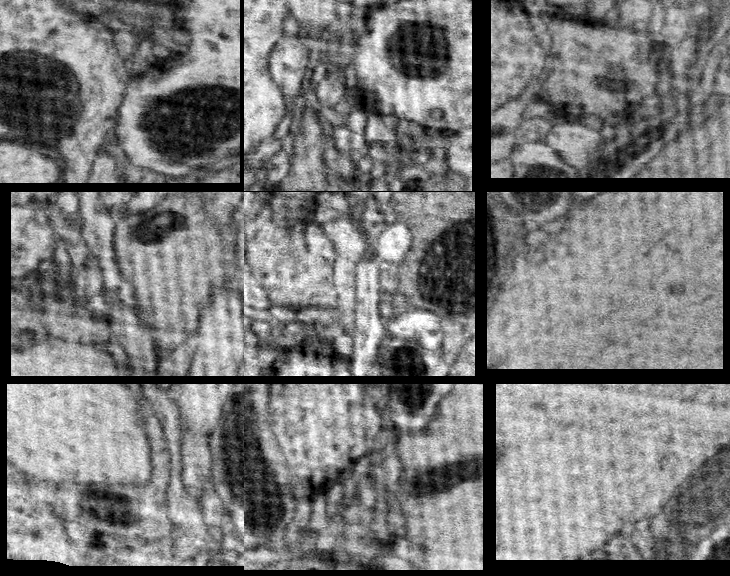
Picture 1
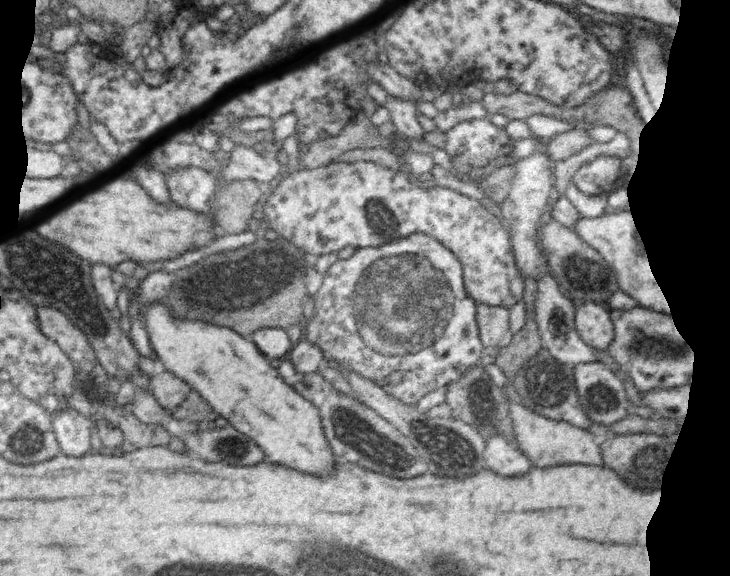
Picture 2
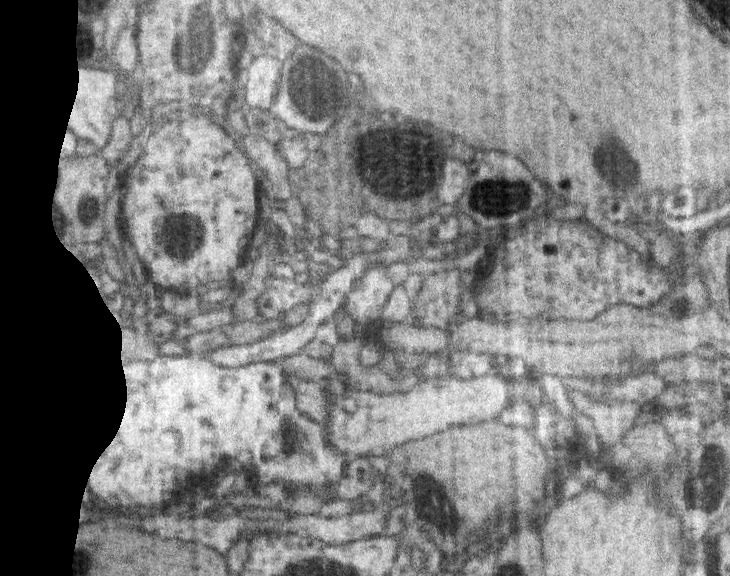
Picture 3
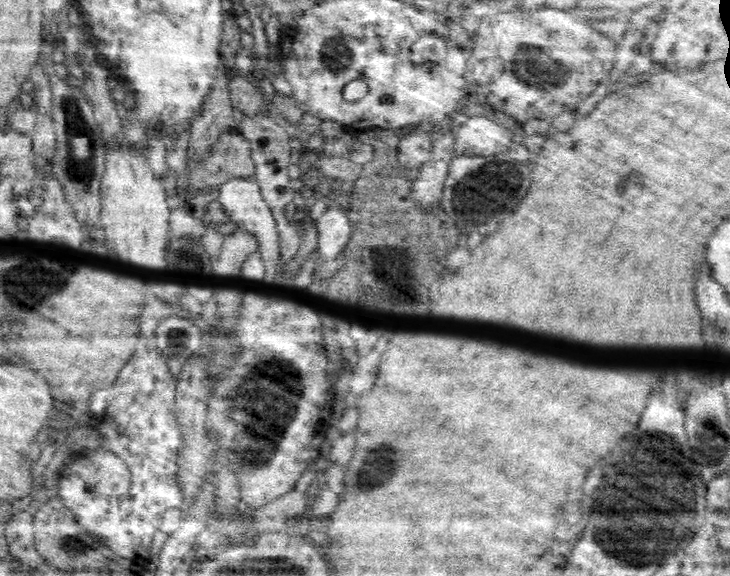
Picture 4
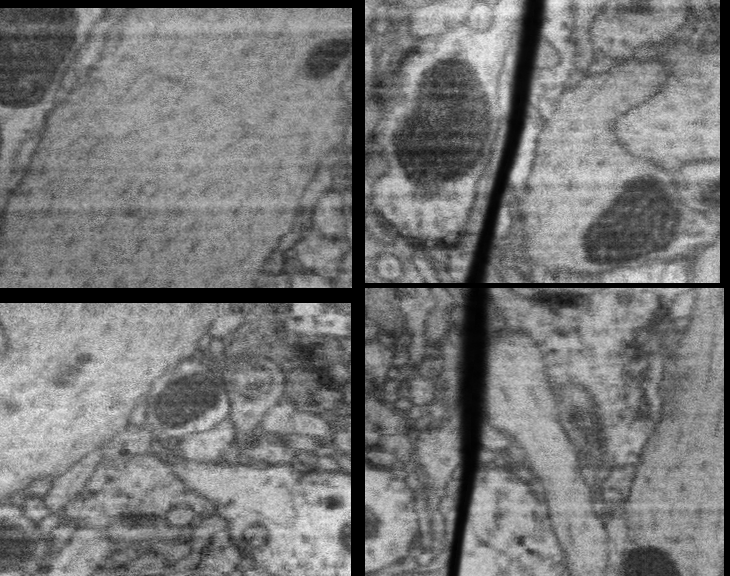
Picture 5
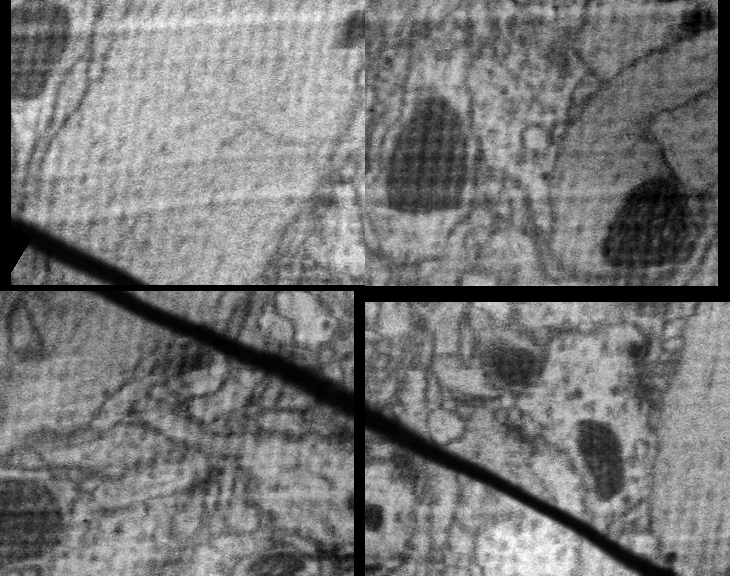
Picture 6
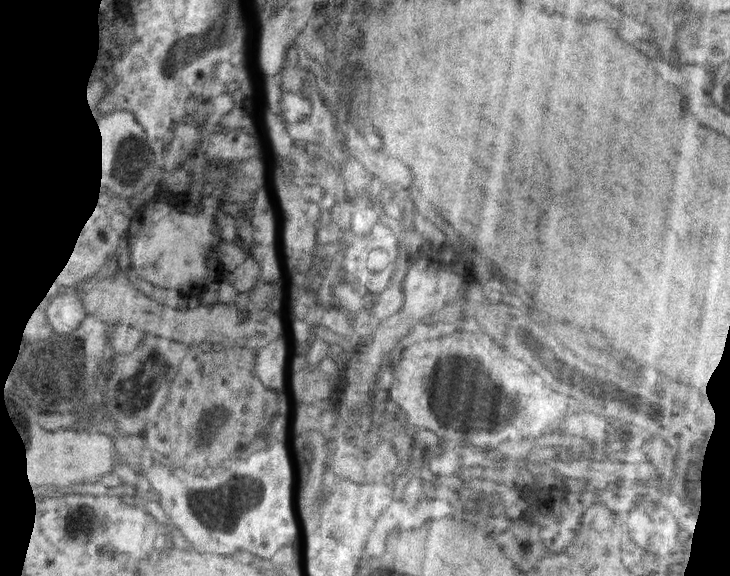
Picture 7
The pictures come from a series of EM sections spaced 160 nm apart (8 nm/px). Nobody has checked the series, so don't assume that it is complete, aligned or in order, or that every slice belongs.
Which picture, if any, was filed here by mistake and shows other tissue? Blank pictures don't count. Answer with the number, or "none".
2

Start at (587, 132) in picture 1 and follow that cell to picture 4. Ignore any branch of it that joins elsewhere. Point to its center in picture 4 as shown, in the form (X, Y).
(478, 136)

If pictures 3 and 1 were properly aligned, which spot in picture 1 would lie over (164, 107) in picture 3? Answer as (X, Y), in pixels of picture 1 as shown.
(560, 46)

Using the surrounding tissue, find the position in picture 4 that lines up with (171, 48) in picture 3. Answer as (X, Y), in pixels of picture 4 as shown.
(528, 38)

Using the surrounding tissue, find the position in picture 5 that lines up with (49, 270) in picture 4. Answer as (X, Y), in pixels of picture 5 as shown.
(607, 250)

